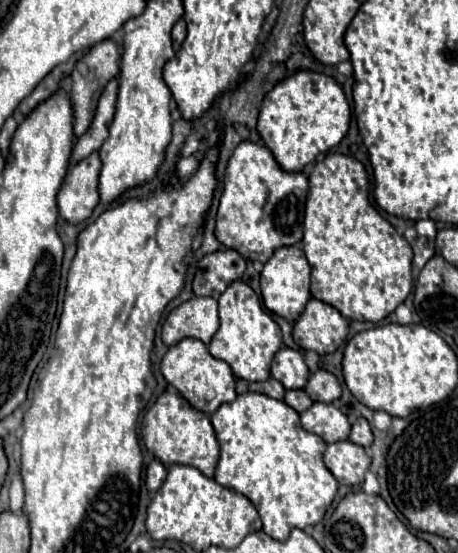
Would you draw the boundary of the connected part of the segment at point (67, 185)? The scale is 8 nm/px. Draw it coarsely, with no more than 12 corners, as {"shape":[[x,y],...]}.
{"shape":[[100,155],[68,169],[58,211],[86,221],[100,201]]}

